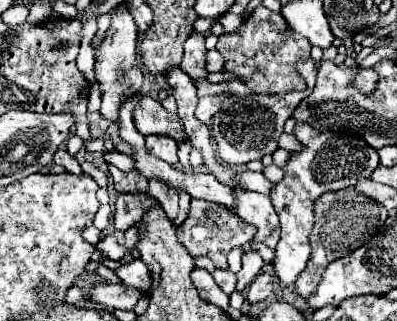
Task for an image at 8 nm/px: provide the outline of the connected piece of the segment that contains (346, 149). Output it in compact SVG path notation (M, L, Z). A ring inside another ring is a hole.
M297 124L295 136L305 146L303 152L293 154L287 162L285 178L273 186L271 202L281 220L281 240L275 248L273 268L281 286L291 286L297 276L305 270L305 264L311 254L309 232L313 228L313 200L329 190L349 188L357 180L371 178L373 170L379 166L379 154L369 144L331 144L331 134L321 134L309 124Z

